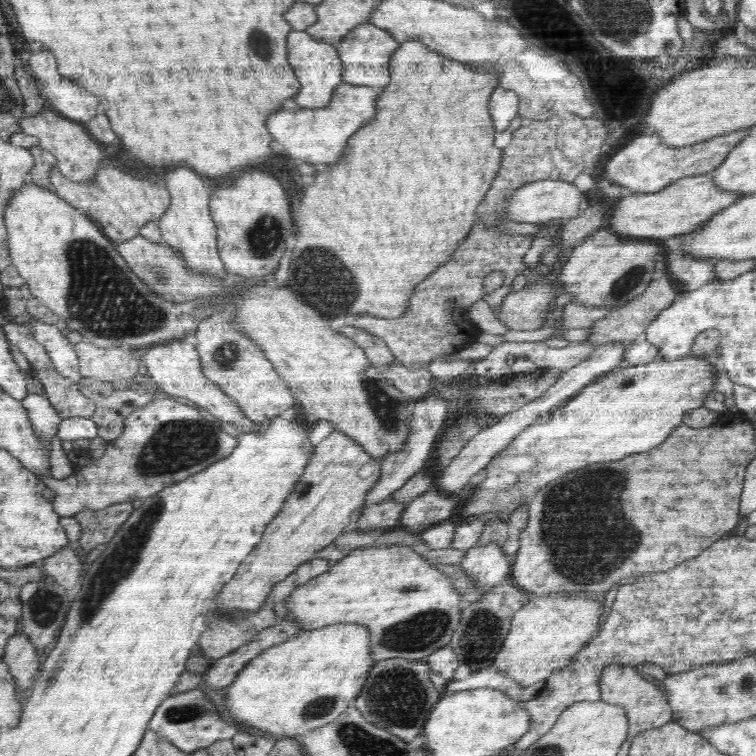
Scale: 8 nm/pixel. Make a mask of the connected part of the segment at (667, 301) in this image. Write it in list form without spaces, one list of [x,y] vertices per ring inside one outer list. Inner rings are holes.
[[[662,275],[659,279],[651,281],[646,290],[630,300],[628,304],[624,304],[620,308],[610,311],[606,318],[598,320],[592,327],[587,342],[594,346],[602,346],[608,342],[632,342],[641,339],[648,326],[659,316],[665,308],[668,308],[681,295],[680,289],[676,286],[674,280],[668,275]]]

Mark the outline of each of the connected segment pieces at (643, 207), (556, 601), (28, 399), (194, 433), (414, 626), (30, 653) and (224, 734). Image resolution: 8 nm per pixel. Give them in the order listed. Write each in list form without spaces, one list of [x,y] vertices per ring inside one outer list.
[[[706,172],[702,175],[682,178],[680,181],[674,182],[671,186],[666,186],[666,188],[659,192],[624,193],[623,197],[615,200],[615,203],[611,206],[609,210],[609,221],[606,227],[611,228],[618,236],[631,239],[654,239],[659,241],[668,237],[678,237],[681,234],[696,230],[700,225],[710,220],[713,214],[734,204],[743,196],[743,194],[720,191],[718,187],[714,187],[712,178],[714,178],[713,174]]]
[[[584,595],[531,597],[528,604],[514,614],[510,630],[492,667],[524,688],[546,681],[552,673],[574,662],[576,654],[593,635],[598,636],[603,605],[600,597],[588,599]]]
[[[27,394],[21,401],[26,411],[28,411],[34,433],[40,437],[40,441],[44,445],[50,447],[50,440],[52,440],[52,436],[57,434],[63,418],[57,413],[57,410],[50,404],[45,395]]]
[[[172,398],[154,399],[142,408],[130,413],[123,424],[121,435],[108,442],[105,451],[99,459],[95,459],[84,465],[75,468],[73,473],[65,479],[54,479],[52,475],[37,476],[40,481],[54,490],[54,500],[52,509],[60,518],[73,518],[74,514],[82,512],[84,508],[90,510],[102,510],[118,502],[142,501],[144,498],[158,494],[168,485],[176,484],[186,480],[189,476],[204,470],[206,466],[214,464],[221,458],[226,458],[236,446],[237,438],[228,436],[222,431],[220,423],[206,420],[194,406],[189,406],[172,400]]]
[[[393,545],[392,547],[359,549],[352,552],[349,556],[342,558],[342,560],[333,562],[328,572],[316,576],[316,578],[313,578],[313,580],[310,580],[307,584],[298,586],[298,588],[290,594],[290,597],[286,598],[286,602],[283,606],[285,607],[287,614],[284,614],[282,617],[297,622],[302,631],[316,630],[334,624],[346,624],[346,622],[348,622],[348,624],[362,624],[362,626],[366,626],[368,632],[370,632],[370,655],[372,655],[372,661],[374,661],[374,663],[392,658],[426,662],[430,654],[436,653],[439,648],[449,644],[452,635],[454,634],[454,630],[457,629],[459,618],[461,617],[462,603],[460,595],[456,592],[451,579],[452,577],[447,577],[444,573],[441,573],[438,569],[434,568],[432,562],[424,559],[424,557],[420,557],[418,553],[412,551],[412,549],[408,549],[408,547]]]
[[[24,634],[12,636],[6,642],[3,661],[9,667],[9,671],[19,685],[27,686],[31,677],[36,674],[42,664],[36,647]]]
[[[199,687],[166,697],[150,718],[148,728],[185,753],[207,748],[216,741],[234,738],[240,731],[235,722],[228,723],[222,719],[214,703]]]

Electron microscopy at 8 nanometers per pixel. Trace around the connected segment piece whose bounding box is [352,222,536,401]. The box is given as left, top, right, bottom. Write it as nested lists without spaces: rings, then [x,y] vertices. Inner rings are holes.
[[[482,222],[472,228],[468,238],[460,242],[452,260],[442,264],[434,274],[422,280],[408,299],[407,309],[400,318],[376,318],[368,314],[353,315],[352,327],[361,328],[381,338],[393,352],[396,362],[387,369],[380,369],[383,378],[389,380],[410,400],[422,399],[432,390],[431,372],[427,368],[431,360],[442,358],[452,351],[459,351],[476,342],[480,331],[468,315],[474,302],[484,300],[493,312],[499,311],[504,297],[512,291],[512,281],[519,274],[528,274],[532,267],[523,261],[535,234],[509,235],[485,229]],[[500,270],[504,281],[493,292],[484,290],[484,278]]]

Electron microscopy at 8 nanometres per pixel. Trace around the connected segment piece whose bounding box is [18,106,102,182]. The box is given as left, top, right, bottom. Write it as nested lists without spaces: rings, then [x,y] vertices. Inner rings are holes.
[[[47,106],[34,116],[25,116],[18,125],[24,134],[36,137],[39,145],[56,157],[56,167],[65,178],[73,182],[94,182],[96,171],[102,168],[102,144],[90,137],[79,122],[61,117]]]

